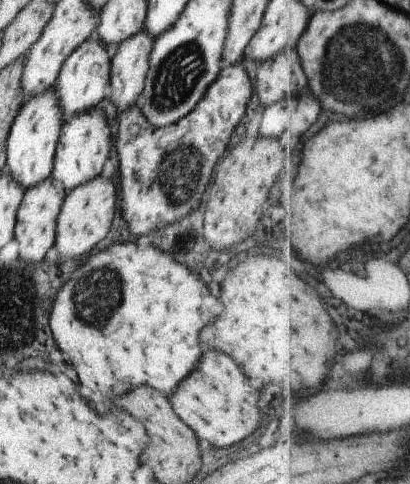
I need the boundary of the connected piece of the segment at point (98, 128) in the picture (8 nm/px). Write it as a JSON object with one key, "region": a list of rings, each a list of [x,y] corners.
{"region":[[[90,108],[64,120],[55,147],[50,177],[63,187],[65,193],[78,184],[98,176],[110,147],[110,126],[100,108]]]}

